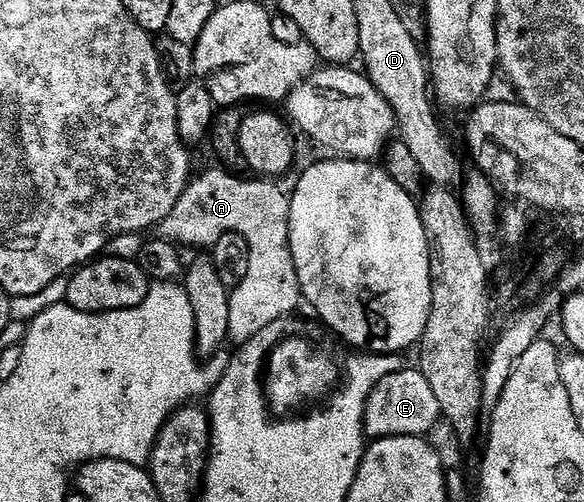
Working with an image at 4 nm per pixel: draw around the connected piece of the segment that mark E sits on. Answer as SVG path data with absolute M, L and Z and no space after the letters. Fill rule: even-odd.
M404 367L401 371L385 375L385 379L381 379L373 387L365 407L363 428L366 429L368 438L371 439L380 437L426 438L428 436L427 432L435 424L440 424L440 421L441 414L439 412L439 404L437 403L437 395L433 395L433 387L429 387L429 379L425 379L425 375L417 367Z

